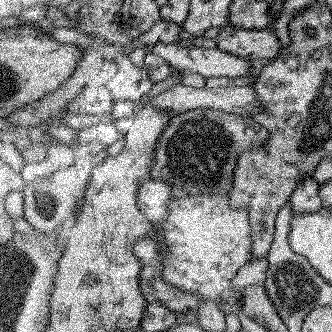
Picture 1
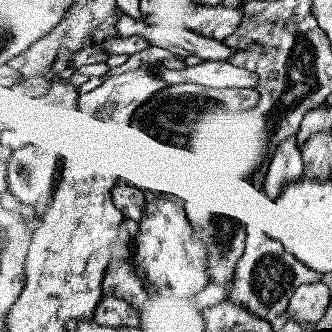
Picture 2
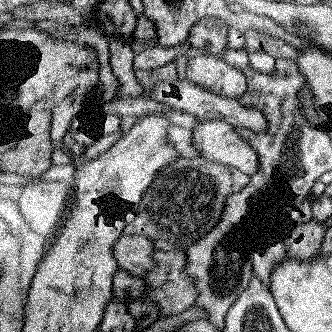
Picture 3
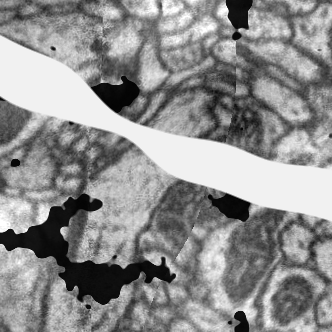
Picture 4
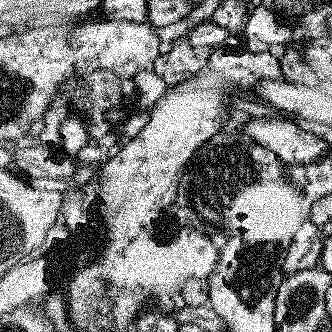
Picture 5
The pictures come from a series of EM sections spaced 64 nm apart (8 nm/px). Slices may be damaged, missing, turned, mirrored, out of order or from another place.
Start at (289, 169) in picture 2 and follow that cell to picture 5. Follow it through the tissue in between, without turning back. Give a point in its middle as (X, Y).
(306, 248)

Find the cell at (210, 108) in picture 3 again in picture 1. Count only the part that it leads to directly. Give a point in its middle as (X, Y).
(210, 62)

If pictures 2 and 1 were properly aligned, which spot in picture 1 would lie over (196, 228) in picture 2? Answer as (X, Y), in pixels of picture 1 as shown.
(234, 226)

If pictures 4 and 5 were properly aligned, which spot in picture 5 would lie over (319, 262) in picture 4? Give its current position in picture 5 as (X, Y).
(327, 258)

